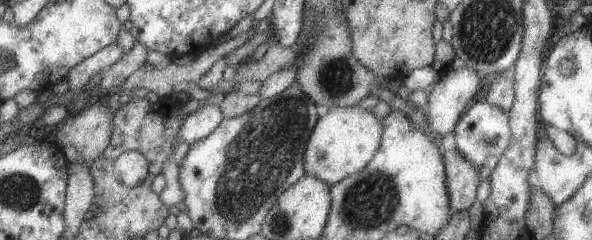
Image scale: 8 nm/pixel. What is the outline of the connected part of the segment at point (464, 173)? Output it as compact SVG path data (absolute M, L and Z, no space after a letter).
M454 147L444 150L448 204L453 212L468 210L476 202L480 174Z

